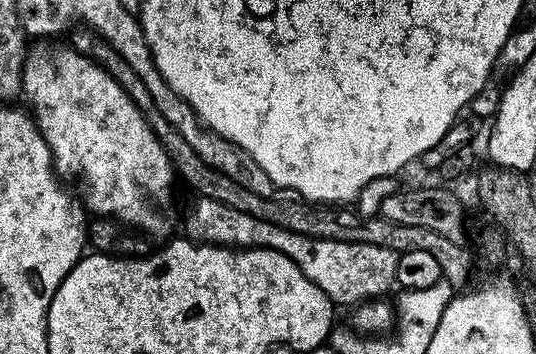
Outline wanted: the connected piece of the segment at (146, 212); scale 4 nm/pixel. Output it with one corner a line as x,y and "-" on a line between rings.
68,44
36,45
24,57
24,75
20,89
23,101
29,102
27,105
36,120
36,127
40,129
40,135
50,148
57,175
64,179
76,178
80,174
81,180
88,185
88,191
82,194
82,202
91,213
93,210
93,215
111,218
125,227
133,226
152,238
160,238
159,240
175,235
178,220
176,224
176,198
172,195
172,161
166,156
156,133
149,128
147,117
130,100
130,96
118,82
85,54
78,53

